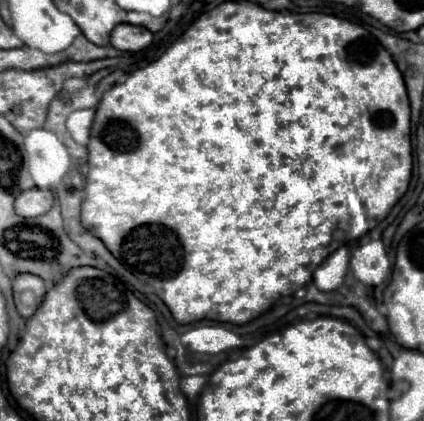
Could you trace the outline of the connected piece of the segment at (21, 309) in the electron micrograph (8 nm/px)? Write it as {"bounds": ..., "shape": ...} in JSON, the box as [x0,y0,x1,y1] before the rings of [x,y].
{"bounds":[12,274,46,318],"shape":[[[18,274],[12,280],[14,286],[14,304],[22,318],[30,318],[44,300],[46,282],[32,274]]]}

